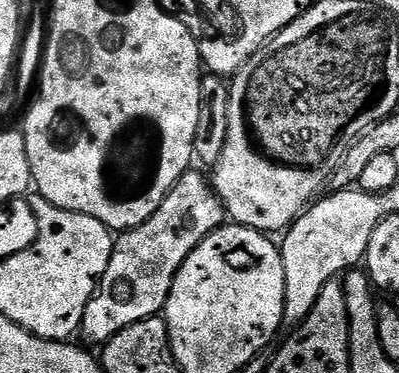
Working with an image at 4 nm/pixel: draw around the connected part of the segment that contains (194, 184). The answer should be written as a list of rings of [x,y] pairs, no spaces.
[[[195,169],[188,170],[175,182],[175,187],[163,200],[162,208],[155,211],[149,221],[132,231],[122,232],[115,239],[109,265],[99,278],[95,296],[83,314],[81,335],[91,343],[102,345],[121,333],[121,329],[159,315],[166,308],[175,275],[187,254],[224,223],[225,208],[212,184],[208,180],[206,183]]]

